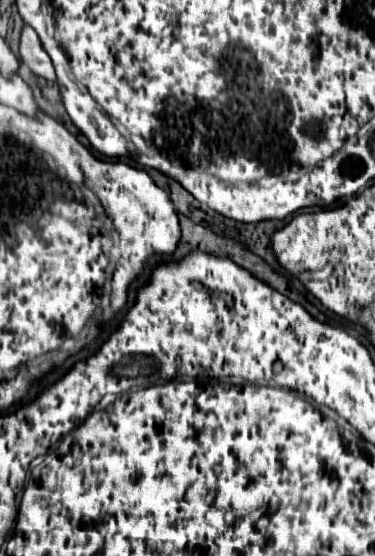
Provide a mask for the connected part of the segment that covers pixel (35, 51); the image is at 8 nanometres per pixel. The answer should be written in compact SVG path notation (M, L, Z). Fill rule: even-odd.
M24 27L22 31L22 39L20 39L20 61L24 65L28 65L36 75L48 79L48 81L56 81L56 73L54 73L54 65L48 57L48 53L44 51L36 31L32 27Z

